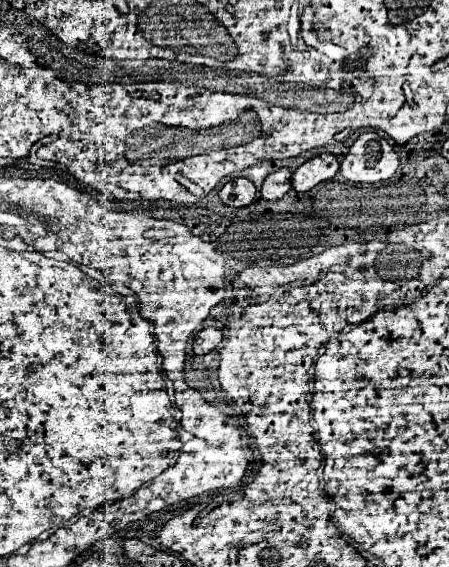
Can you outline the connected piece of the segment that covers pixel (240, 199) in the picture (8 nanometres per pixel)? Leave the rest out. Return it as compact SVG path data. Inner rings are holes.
M232 178L220 190L220 200L226 206L242 208L242 206L252 204L254 194L256 194L256 186L250 180L246 180L246 178Z

